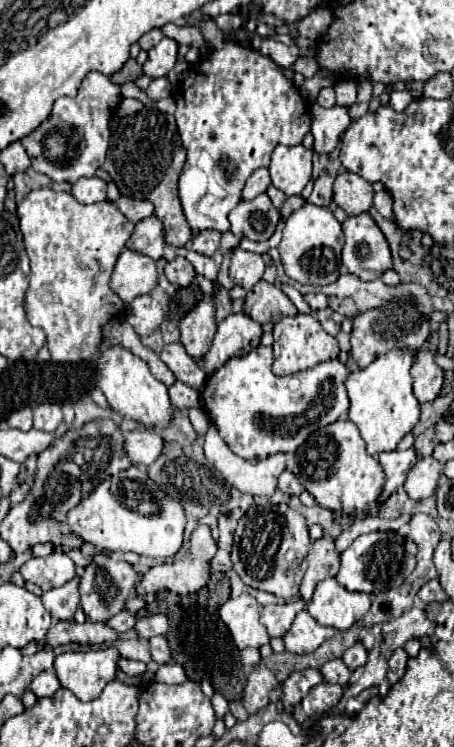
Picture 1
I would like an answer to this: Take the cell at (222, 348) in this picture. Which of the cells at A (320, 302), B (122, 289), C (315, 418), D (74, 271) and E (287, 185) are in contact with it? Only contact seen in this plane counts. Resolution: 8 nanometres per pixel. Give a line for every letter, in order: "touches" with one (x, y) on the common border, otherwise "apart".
A: apart
B: apart
C: touches (234, 357)
D: apart
E: apart

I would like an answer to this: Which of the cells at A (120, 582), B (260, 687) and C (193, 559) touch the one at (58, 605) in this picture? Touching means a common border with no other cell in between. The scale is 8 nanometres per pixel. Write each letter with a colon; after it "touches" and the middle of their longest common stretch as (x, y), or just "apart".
A: touches (78, 590)
B: apart
C: apart

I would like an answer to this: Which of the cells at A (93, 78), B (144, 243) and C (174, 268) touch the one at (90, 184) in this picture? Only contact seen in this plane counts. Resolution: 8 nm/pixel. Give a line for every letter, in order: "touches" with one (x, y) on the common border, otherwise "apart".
A: touches (83, 177)
B: apart
C: apart

